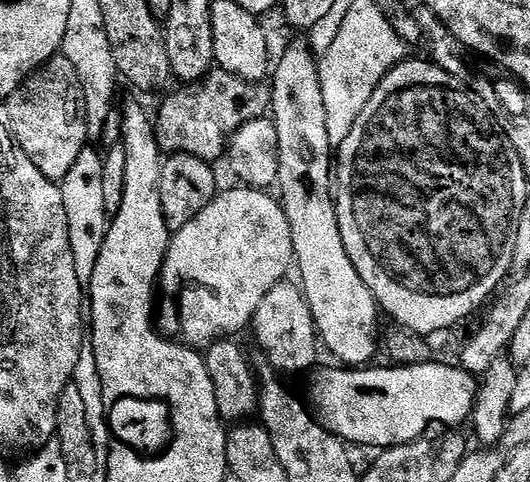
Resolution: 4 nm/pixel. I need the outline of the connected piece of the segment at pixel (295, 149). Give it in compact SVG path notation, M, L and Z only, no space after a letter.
M308 43L293 44L281 56L281 61L276 61L275 67L271 72L271 119L273 125L277 127L277 182L276 191L279 193L282 208L287 214L287 222L291 226L291 242L293 243L293 259L295 268L301 271L300 287L305 293L305 301L309 303L309 309L313 315L313 327L317 330L320 343L334 356L334 361L340 362L342 365L359 368L370 363L369 360L373 355L379 352L379 332L377 336L377 316L379 317L379 309L377 300L371 294L371 290L367 290L367 282L363 282L363 278L359 278L359 270L355 270L355 262L351 262L351 258L347 254L347 246L343 246L343 234L339 234L339 218L337 217L337 201L335 199L335 145L329 140L327 134L327 110L323 106L323 86L319 82L319 74L317 66L319 60L310 51Z

